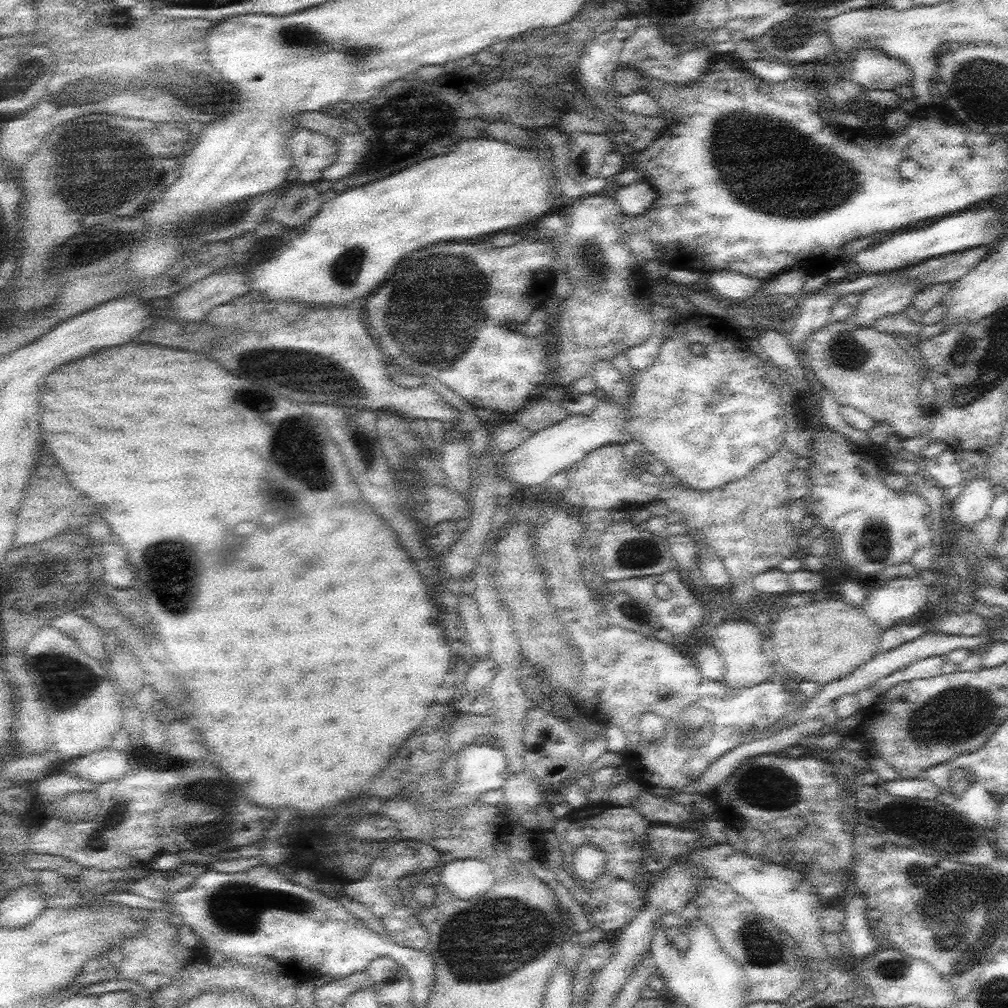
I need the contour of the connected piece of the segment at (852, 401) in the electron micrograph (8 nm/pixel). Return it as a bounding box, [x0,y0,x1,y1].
[803,319,933,440]

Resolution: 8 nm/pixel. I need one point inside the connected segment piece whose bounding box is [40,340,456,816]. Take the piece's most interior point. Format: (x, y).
(308, 641)

